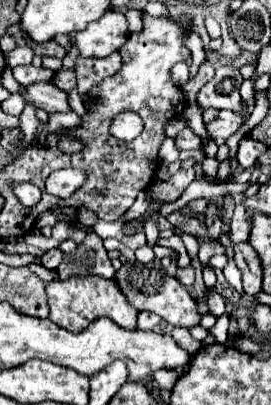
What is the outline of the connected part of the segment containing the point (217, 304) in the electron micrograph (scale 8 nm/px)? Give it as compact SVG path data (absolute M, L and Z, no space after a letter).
M210 291L210 297L208 297L208 309L210 309L210 315L214 315L216 319L224 315L224 299L222 299L216 291Z

